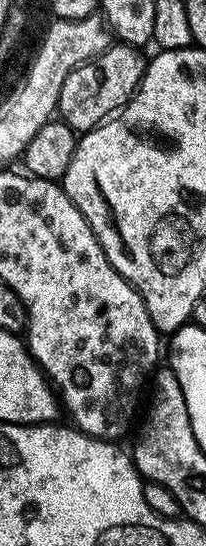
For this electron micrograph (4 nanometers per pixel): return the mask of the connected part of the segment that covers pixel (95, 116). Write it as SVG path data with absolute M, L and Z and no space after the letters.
M115 42L104 53L72 69L60 88L57 114L61 122L76 133L85 133L121 111L133 99L146 72L147 60L142 59L142 54L137 47Z

